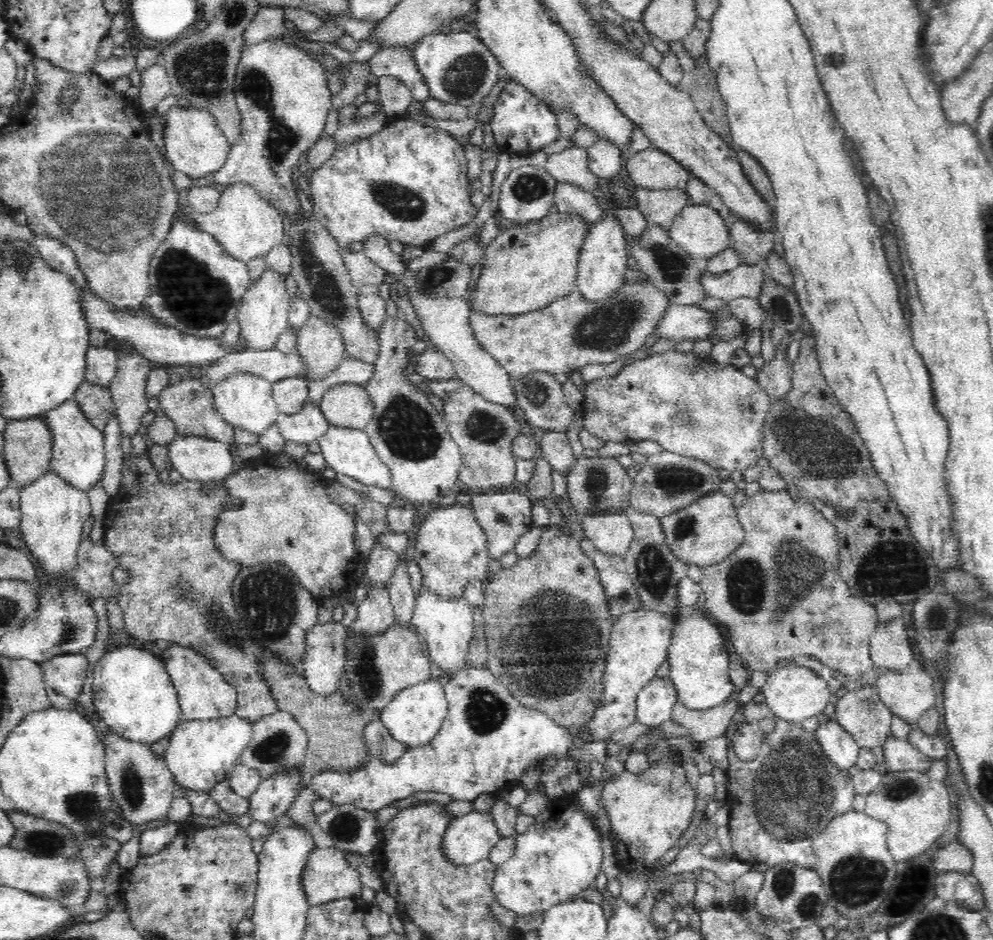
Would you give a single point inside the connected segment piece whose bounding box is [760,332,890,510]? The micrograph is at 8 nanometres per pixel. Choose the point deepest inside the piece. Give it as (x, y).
(811, 441)

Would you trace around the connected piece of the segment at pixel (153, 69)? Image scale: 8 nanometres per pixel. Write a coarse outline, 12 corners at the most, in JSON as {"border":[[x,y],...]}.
{"border":[[156,63],[141,72],[138,105],[154,110],[171,92],[165,66]]}

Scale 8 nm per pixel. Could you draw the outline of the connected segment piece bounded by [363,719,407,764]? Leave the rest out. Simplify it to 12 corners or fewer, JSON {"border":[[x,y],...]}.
{"border":[[380,719],[366,724],[371,758],[396,762],[407,749]]}

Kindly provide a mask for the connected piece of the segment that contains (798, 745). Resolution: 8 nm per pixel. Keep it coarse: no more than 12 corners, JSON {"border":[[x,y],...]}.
{"border":[[774,720],[755,763],[727,750],[736,859],[816,869],[814,837],[853,810],[853,777],[814,732]]}

